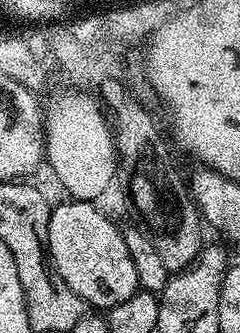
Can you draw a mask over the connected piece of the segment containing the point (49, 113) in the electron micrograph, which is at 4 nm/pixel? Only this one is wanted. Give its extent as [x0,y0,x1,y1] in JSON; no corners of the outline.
[45,90,117,202]

